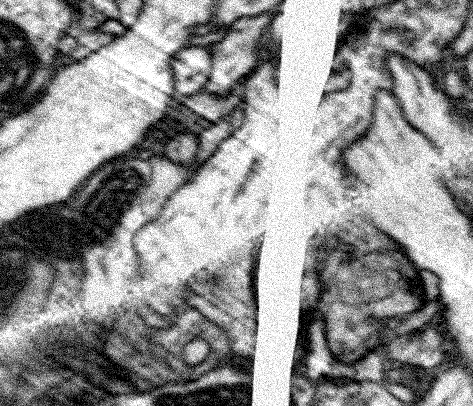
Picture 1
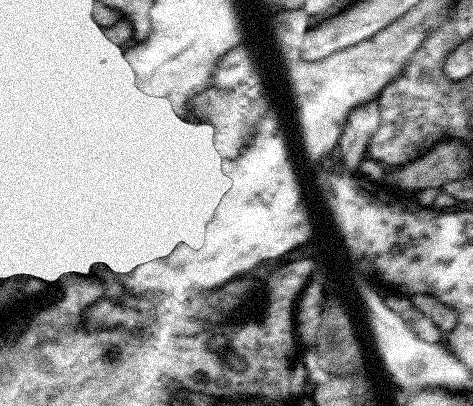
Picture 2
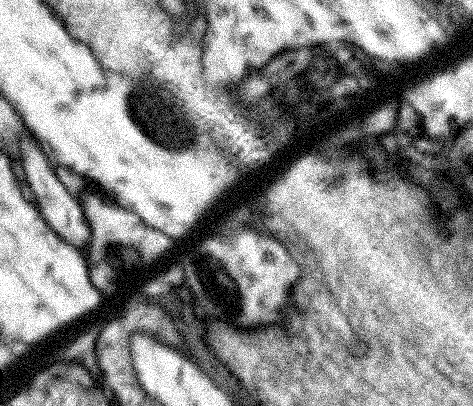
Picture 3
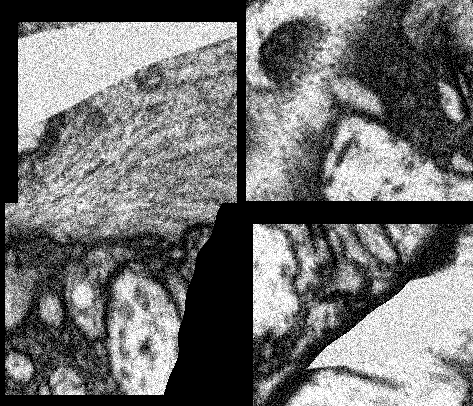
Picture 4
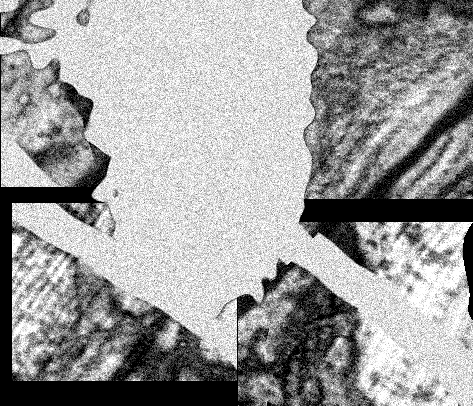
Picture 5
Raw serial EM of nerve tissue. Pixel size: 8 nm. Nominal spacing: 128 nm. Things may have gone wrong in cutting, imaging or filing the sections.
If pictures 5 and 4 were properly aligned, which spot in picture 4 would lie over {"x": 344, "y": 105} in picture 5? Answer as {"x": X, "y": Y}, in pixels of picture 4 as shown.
{"x": 104, "y": 123}

